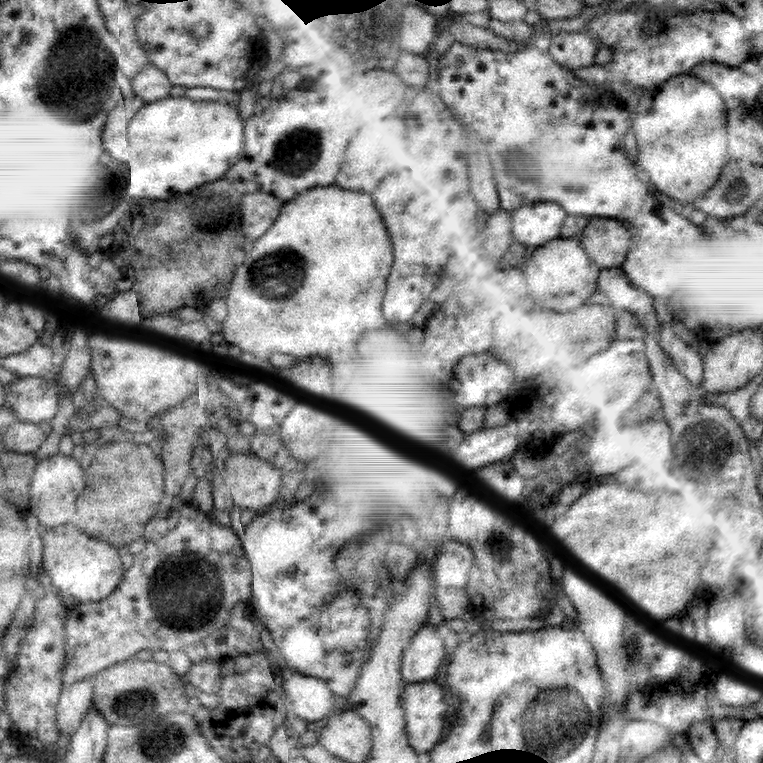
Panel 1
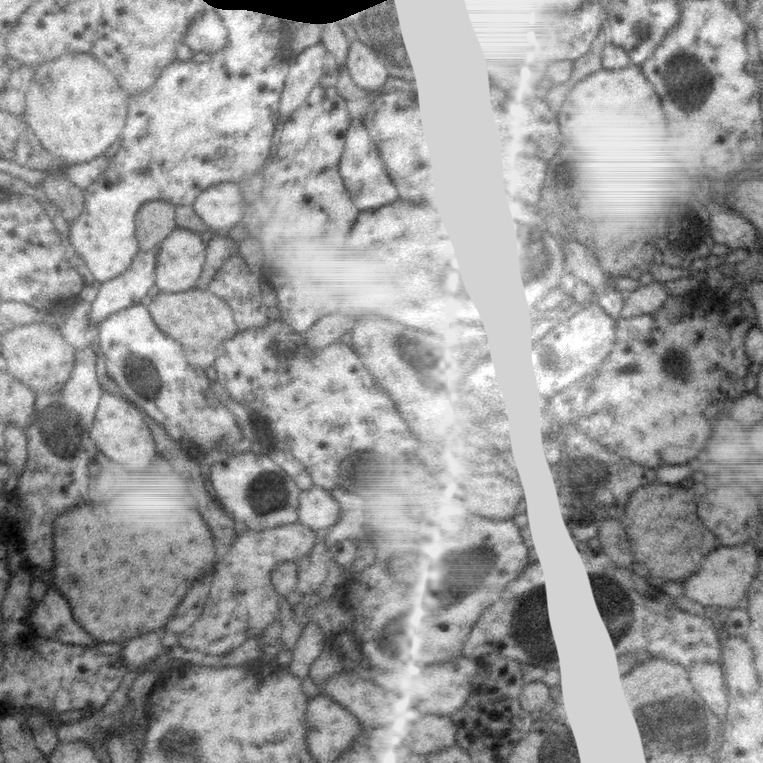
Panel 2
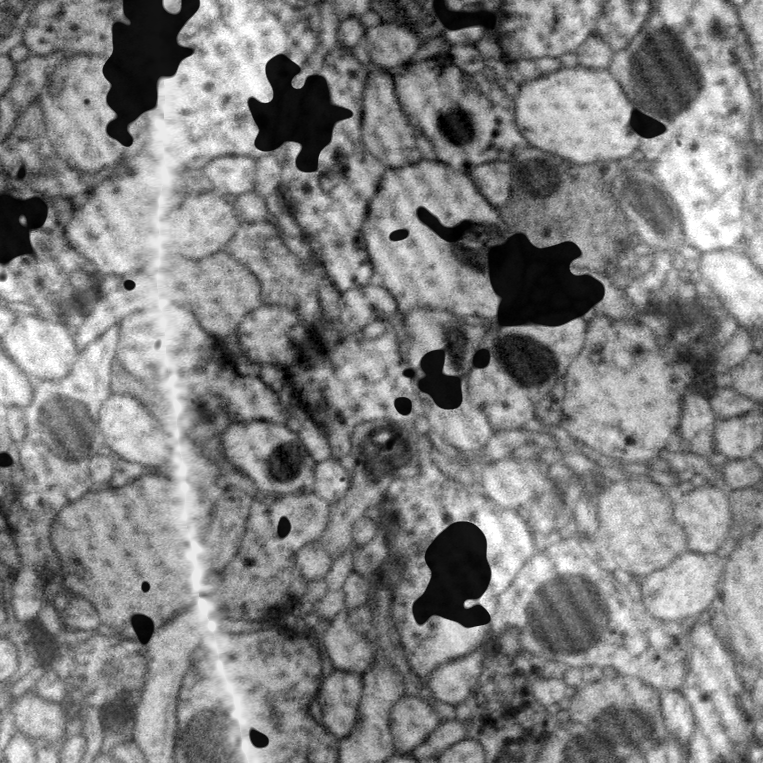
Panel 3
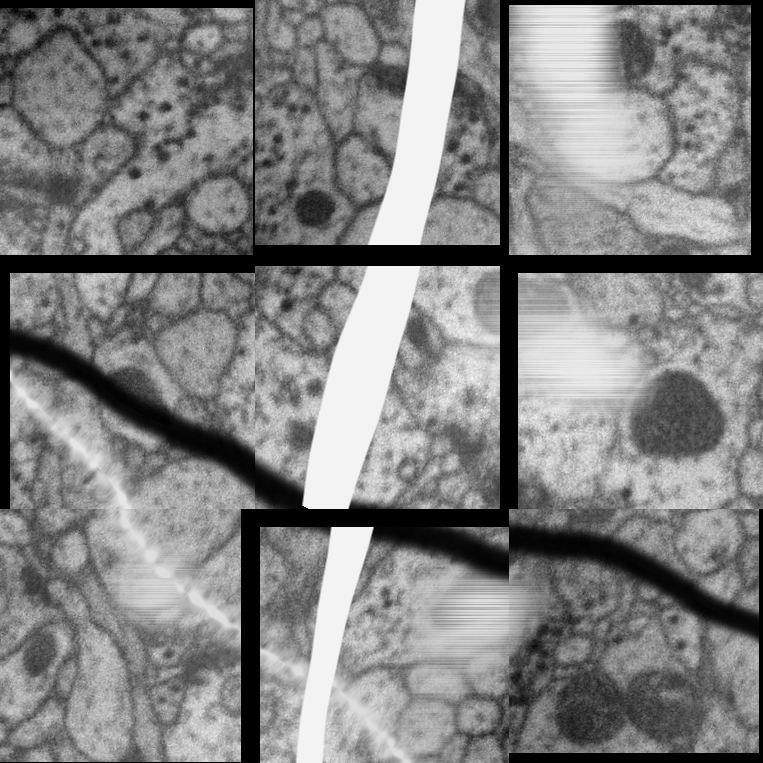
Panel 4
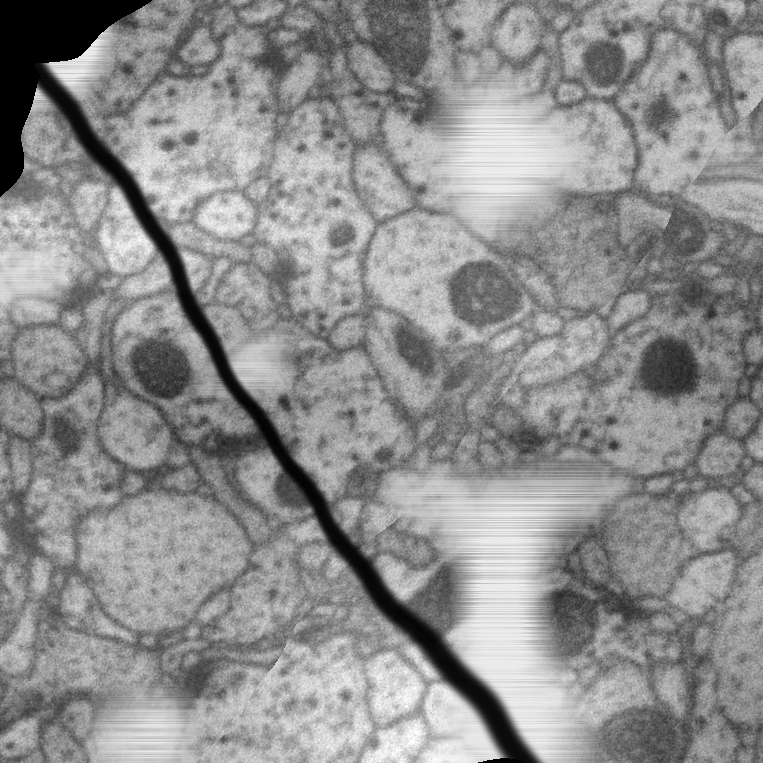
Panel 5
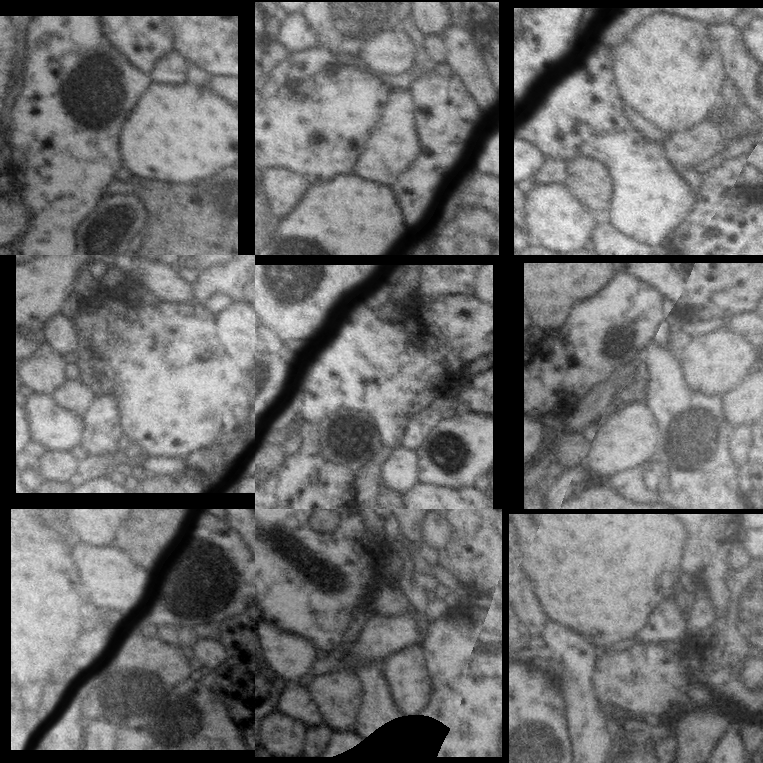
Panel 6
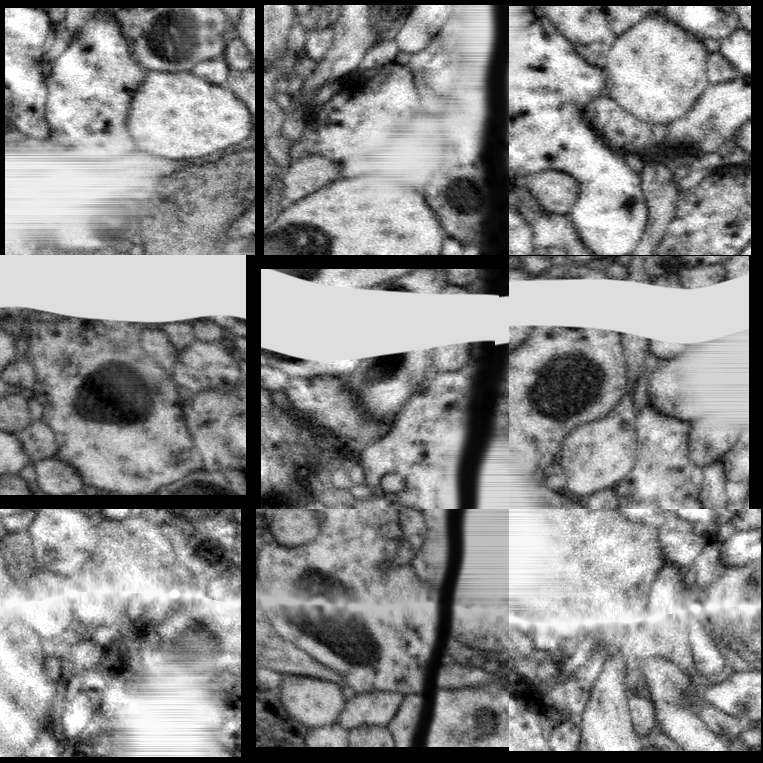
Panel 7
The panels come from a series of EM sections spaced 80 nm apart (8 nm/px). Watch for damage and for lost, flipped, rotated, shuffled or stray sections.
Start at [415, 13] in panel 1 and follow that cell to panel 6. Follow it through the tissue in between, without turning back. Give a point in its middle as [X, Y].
[430, 13]

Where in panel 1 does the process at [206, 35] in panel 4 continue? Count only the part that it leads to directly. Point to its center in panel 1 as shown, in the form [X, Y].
[577, 50]

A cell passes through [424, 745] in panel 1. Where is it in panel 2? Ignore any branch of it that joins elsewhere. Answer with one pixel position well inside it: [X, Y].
[331, 728]

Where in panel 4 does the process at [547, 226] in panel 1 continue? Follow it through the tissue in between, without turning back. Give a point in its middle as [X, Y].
[219, 205]

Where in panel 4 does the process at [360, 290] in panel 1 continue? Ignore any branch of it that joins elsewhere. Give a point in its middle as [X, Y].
[469, 287]

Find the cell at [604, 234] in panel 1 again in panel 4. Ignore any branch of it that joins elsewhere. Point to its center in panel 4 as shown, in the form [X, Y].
[134, 229]

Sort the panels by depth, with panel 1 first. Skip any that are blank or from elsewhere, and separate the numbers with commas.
1, 3, 6, 2, 5, 7, 4

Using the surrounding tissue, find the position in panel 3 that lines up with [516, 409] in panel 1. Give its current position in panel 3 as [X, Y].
[227, 364]

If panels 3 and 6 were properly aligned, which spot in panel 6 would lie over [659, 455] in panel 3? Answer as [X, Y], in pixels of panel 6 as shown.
[146, 447]

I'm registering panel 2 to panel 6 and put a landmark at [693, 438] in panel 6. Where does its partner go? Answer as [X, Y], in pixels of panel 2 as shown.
[58, 428]

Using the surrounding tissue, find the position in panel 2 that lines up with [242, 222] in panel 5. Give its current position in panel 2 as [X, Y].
[239, 214]

